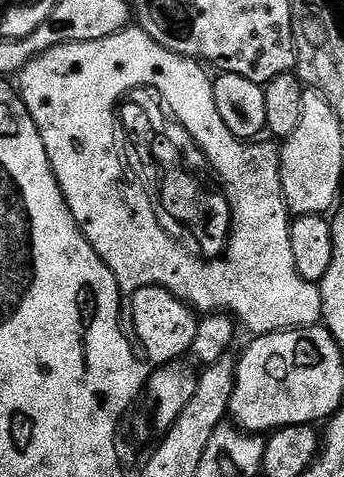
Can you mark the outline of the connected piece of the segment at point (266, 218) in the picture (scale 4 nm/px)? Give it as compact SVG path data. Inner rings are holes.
M129 26L110 38L98 38L94 42L59 44L46 50L41 56L34 57L34 59L28 61L24 71L19 73L18 91L20 99L28 107L30 118L34 118L34 126L38 126L38 134L42 134L42 146L46 146L50 166L54 170L58 186L66 198L66 206L70 206L70 214L74 214L74 222L79 226L80 233L84 235L86 242L90 242L90 246L98 254L98 258L102 258L104 265L114 274L114 278L120 284L121 293L131 294L140 287L156 284L158 287L164 287L172 292L173 295L184 301L188 307L197 313L231 314L243 327L245 324L252 331L252 334L284 332L288 328L305 328L315 324L318 318L322 317L322 294L319 292L317 285L306 282L306 278L302 278L294 266L294 250L290 250L290 213L282 194L280 149L275 143L272 145L260 144L261 142L250 140L239 140L234 134L230 134L230 126L226 126L226 122L222 122L222 114L218 114L218 106L214 103L214 90L212 89L213 77L208 76L207 71L209 72L209 69L201 61L194 60L191 56L174 54L170 50L166 50L166 46L158 46L158 42L154 42L154 38L150 38L150 34L143 32L140 27ZM132 84L156 86L170 96L174 102L174 110L178 114L178 119L182 122L182 125L186 126L190 138L194 138L194 141L198 142L198 146L207 151L208 157L211 157L214 165L214 173L221 175L226 181L226 191L231 195L232 208L236 208L236 233L238 235L232 239L232 252L228 264L208 264L206 266L204 264L196 265L192 260L188 260L188 256L184 256L184 252L180 252L180 248L176 248L176 244L172 244L172 240L168 240L168 236L164 236L164 232L160 232L160 228L156 228L156 220L152 220L152 211L149 206L143 201L143 197L133 192L133 188L126 183L122 165L123 151L117 147L118 140L112 126L109 125L108 115L111 113L110 100L115 99L116 96L120 95L120 92L124 92L125 88Z

